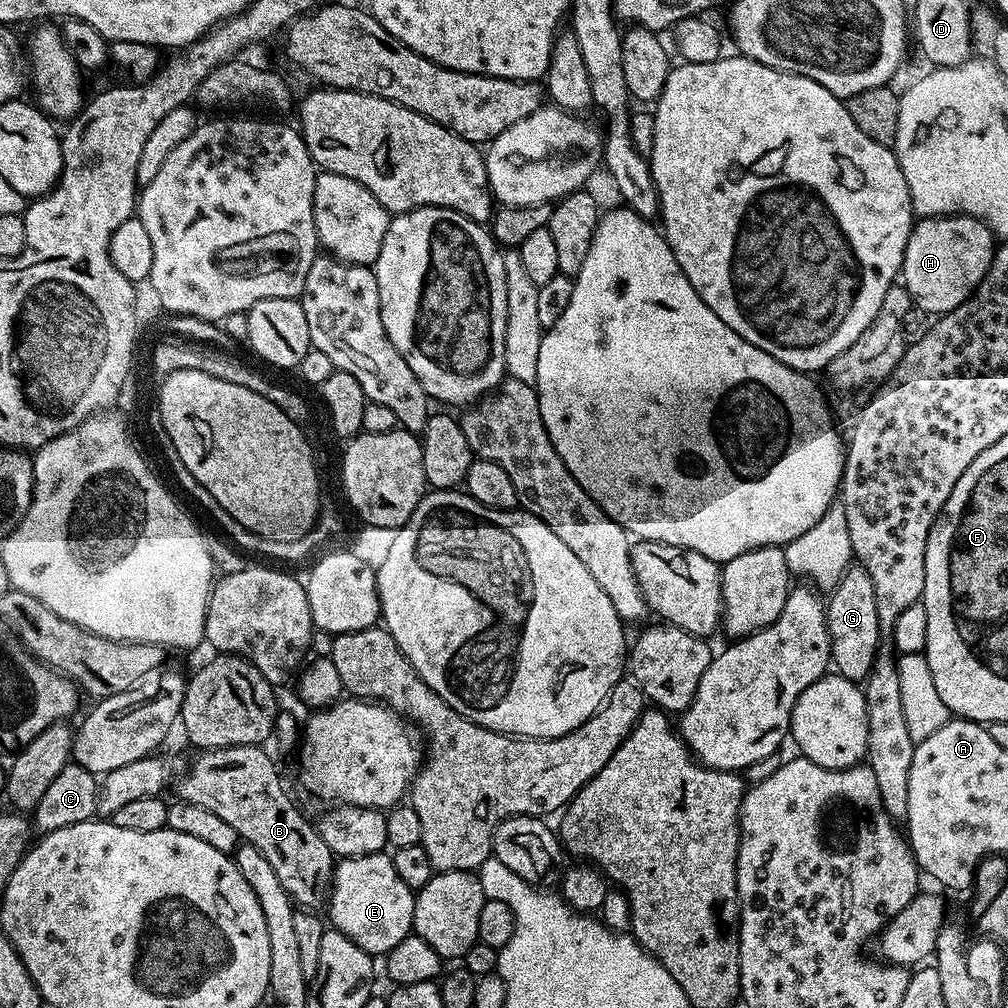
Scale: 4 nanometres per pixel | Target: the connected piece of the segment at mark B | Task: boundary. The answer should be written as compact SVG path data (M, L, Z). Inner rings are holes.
M247 744L201 751L184 777L175 781L175 795L187 804L206 806L206 810L230 822L241 841L254 846L270 862L290 899L301 909L316 910L331 893L334 857L330 846L320 837L319 827L313 821L311 824L288 797L275 762L264 750Z

